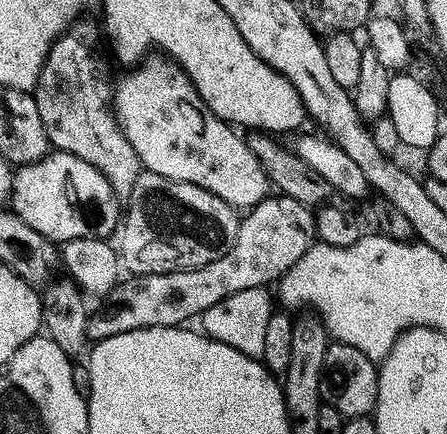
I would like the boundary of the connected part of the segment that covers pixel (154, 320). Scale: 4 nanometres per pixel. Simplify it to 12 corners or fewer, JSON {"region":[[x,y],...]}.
{"region":[[282,193],[192,270],[122,280],[88,316],[96,343],[182,326],[270,286],[316,240],[312,208]]}

